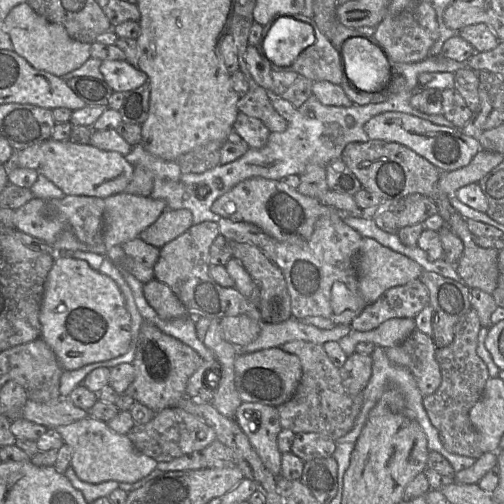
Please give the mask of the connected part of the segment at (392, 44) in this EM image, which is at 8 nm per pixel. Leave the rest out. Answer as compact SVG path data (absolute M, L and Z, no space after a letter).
M418 1L397 16L385 16L374 28L374 33L364 35L383 49L394 63L417 63L430 57L430 49L440 37L440 24L436 10L427 2Z

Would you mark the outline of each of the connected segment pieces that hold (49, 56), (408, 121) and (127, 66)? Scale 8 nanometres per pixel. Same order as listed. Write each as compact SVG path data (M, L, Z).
M28 3L15 6L6 17L4 26L11 39L13 51L37 70L62 78L80 68L91 57L91 44L74 40L63 26L51 23L38 15Z
M402 112L378 114L365 124L364 130L371 140L396 142L408 147L442 172L450 172L467 166L482 150L477 137L473 135L466 135L457 128L436 125Z
M102 60L100 71L104 81L118 92L134 90L148 82L147 74L126 60Z

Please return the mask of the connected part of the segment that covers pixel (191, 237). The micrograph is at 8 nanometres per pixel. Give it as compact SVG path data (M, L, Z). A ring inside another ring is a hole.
M204 221L193 224L183 234L160 248L159 258L153 266L154 278L171 288L187 308L190 316L199 314L210 319L222 319L227 316L246 315L260 323L262 327L262 317L257 306L236 287L220 286L209 273L210 246L219 234L216 222Z

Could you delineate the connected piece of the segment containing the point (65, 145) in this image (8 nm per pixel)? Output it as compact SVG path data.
M48 140L42 146L42 165L38 170L65 195L107 198L122 193L132 180L134 166L115 151L100 150L90 144Z

